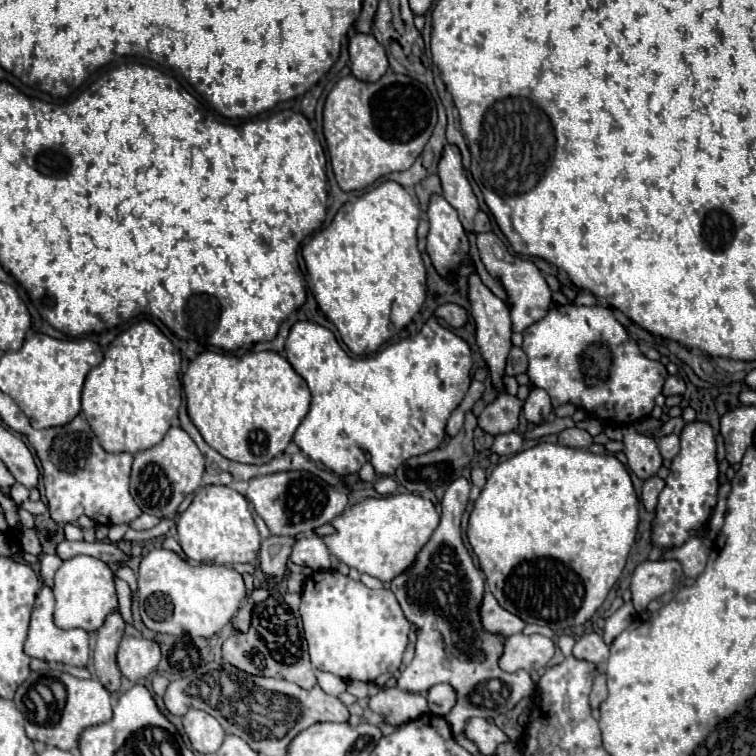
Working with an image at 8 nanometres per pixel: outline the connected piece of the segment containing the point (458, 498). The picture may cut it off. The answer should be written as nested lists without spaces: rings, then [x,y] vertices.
[[[458,477],[444,493],[440,503],[440,525],[432,533],[430,541],[422,547],[416,561],[390,581],[390,589],[406,619],[416,625],[418,631],[414,659],[396,679],[396,687],[412,693],[424,693],[436,683],[448,683],[454,687],[456,705],[446,715],[454,735],[464,731],[468,719],[496,717],[498,707],[516,707],[522,697],[534,693],[534,681],[528,671],[506,673],[500,669],[498,659],[502,657],[504,637],[482,627],[478,611],[484,597],[484,577],[466,551],[460,533],[460,517],[466,509],[468,495],[470,483],[464,477]]]

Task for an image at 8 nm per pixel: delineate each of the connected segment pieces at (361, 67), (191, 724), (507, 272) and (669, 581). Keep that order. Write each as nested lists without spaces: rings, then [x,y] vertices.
[[[356,33],[348,43],[348,51],[352,61],[352,75],[360,81],[378,81],[378,77],[386,73],[386,51],[370,33]]]
[[[190,709],[184,715],[184,729],[190,737],[192,747],[202,755],[216,753],[222,747],[226,735],[222,725],[210,713],[198,709]]]
[[[480,233],[476,237],[476,245],[486,271],[494,279],[498,279],[498,283],[506,291],[506,303],[510,305],[510,317],[512,317],[512,331],[522,333],[526,327],[540,321],[546,315],[552,301],[552,291],[546,285],[542,271],[532,261],[520,261],[518,257],[514,257],[494,233]]]
[[[644,561],[636,567],[630,581],[632,603],[638,613],[646,611],[646,605],[670,591],[682,577],[682,567],[678,561]]]

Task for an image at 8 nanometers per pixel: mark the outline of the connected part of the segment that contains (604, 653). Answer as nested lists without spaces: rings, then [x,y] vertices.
[[[586,633],[582,635],[576,645],[574,645],[574,655],[582,657],[586,661],[592,661],[596,665],[604,663],[608,659],[608,645],[602,641],[602,637],[598,633]]]

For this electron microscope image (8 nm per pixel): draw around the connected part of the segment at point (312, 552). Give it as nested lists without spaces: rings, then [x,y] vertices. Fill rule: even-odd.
[[[316,535],[302,537],[292,549],[292,561],[302,567],[310,567],[314,571],[330,569],[330,555],[324,541]]]

